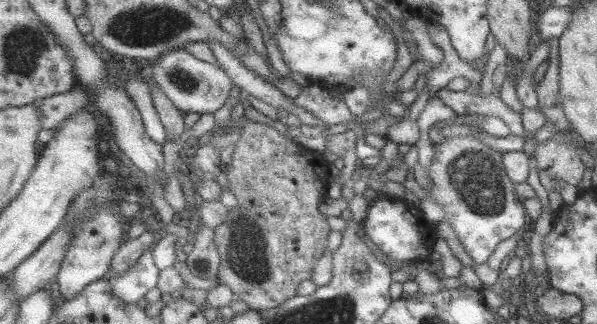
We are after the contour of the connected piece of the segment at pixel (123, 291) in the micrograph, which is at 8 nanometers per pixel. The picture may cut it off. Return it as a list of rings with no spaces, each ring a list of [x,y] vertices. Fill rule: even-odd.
[[[147,250],[140,260],[121,275],[108,276],[106,285],[112,286],[113,294],[127,304],[136,304],[158,287],[160,269],[154,260],[153,250]]]

